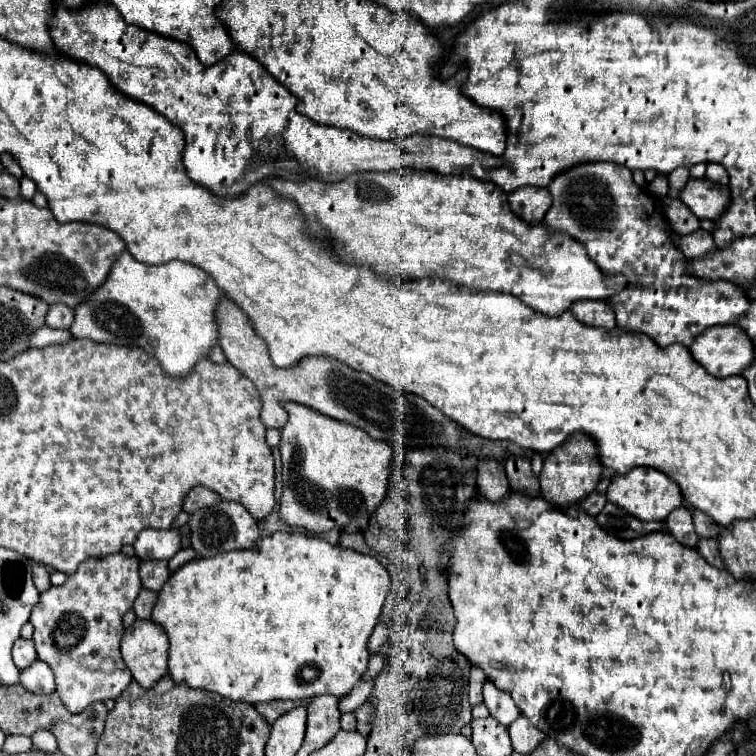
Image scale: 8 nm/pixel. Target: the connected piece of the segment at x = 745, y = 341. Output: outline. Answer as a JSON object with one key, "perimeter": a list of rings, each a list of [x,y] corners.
{"perimeter":[[[735,324],[707,328],[689,350],[695,360],[717,378],[743,374],[743,368],[751,366],[755,360],[755,344],[751,344],[743,328]]]}

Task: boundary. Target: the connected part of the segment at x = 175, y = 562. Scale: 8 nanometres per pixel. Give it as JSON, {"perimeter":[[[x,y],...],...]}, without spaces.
{"perimeter":[[[193,548],[179,550],[179,552],[169,560],[169,570],[171,570],[171,572],[177,572],[183,564],[187,564],[187,562],[191,562],[191,560],[195,560],[195,558],[197,558],[197,554],[193,552]]]}

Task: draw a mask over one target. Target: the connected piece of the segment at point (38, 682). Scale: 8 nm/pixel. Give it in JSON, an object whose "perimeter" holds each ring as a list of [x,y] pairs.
{"perimeter":[[[35,660],[31,666],[23,668],[19,672],[19,678],[21,678],[21,686],[27,692],[33,692],[33,694],[51,694],[51,692],[55,692],[53,672],[41,660]]]}

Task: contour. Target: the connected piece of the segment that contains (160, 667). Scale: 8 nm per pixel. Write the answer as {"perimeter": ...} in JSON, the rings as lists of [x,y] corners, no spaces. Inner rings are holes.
{"perimeter":[[[135,620],[121,644],[123,660],[143,688],[151,688],[167,674],[167,650],[167,632],[153,620]]]}

